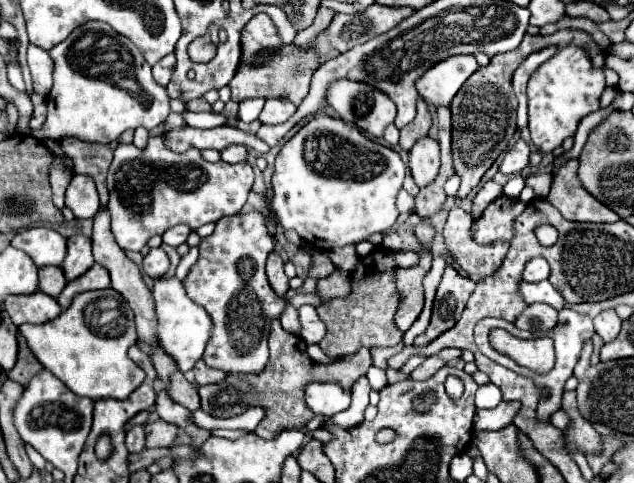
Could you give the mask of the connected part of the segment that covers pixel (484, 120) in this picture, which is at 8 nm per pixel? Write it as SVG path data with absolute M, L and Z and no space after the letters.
M565 29L565 31L557 31L549 37L543 35L525 35L519 49L513 49L511 53L499 53L491 59L491 63L487 67L479 67L475 75L471 75L463 89L455 95L453 103L451 103L451 113L453 113L453 161L455 161L455 171L461 177L461 189L457 193L457 197L465 197L473 187L477 187L477 183L481 181L481 177L485 175L485 171L493 165L493 161L497 159L497 155L509 145L511 137L515 135L515 109L517 109L517 97L513 93L511 87L511 77L515 73L515 69L535 51L549 47L549 45L577 45L581 49L585 49L585 53L589 55L591 63L595 63L595 67L603 67L603 57L605 53L593 43L593 39L585 33L585 31L573 31L573 29Z

